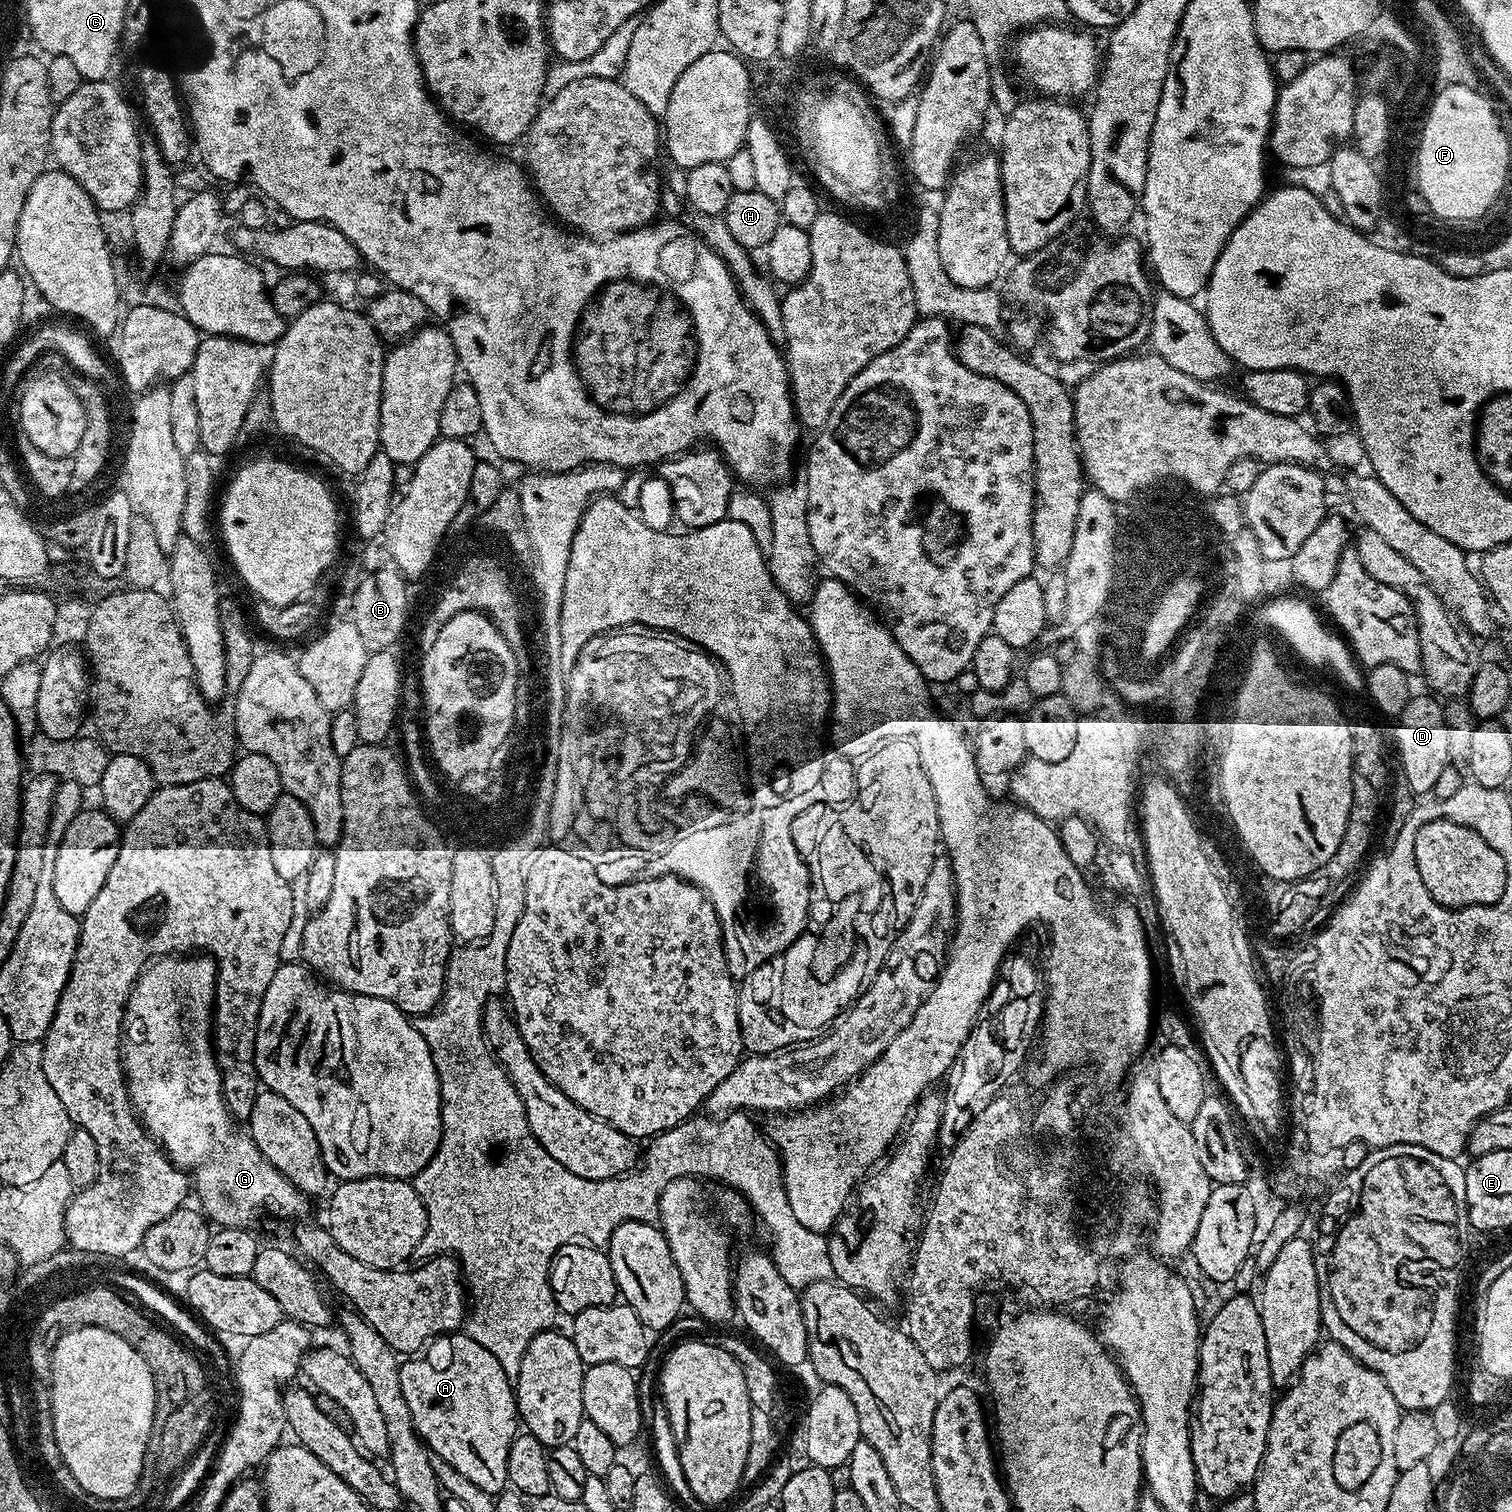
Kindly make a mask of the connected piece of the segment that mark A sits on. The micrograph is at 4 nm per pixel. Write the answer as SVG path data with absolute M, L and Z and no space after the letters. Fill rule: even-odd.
M457 1330L435 1337L422 1354L405 1359L400 1377L421 1441L482 1490L505 1491L510 1446L518 1435L518 1413L513 1381L498 1366L498 1358L478 1346L467 1331Z

